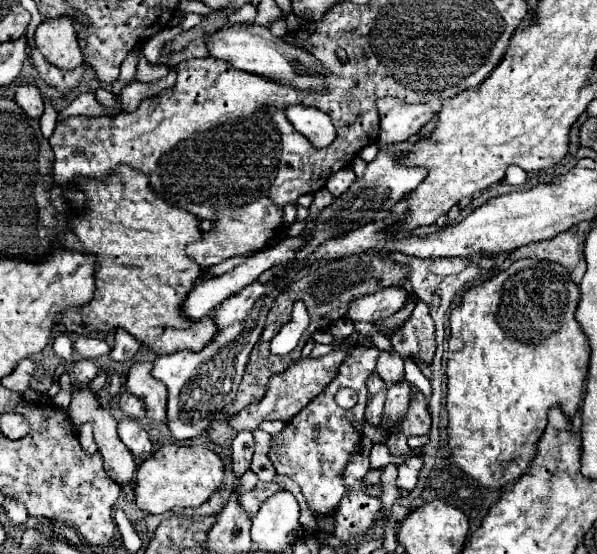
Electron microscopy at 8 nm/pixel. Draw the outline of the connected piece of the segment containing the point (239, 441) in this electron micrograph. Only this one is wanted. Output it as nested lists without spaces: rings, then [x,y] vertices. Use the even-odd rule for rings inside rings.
[[[248,430],[238,432],[232,442],[232,460],[234,460],[234,474],[236,476],[242,476],[250,468],[252,454],[254,454],[252,432],[248,432]]]

